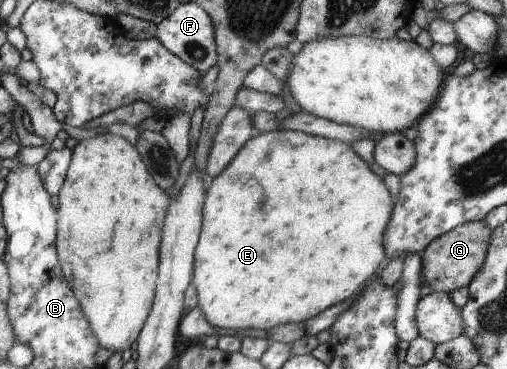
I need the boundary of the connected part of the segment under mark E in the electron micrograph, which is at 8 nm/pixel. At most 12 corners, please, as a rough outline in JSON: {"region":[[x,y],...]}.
{"region":[[258,132],[210,179],[192,284],[224,330],[302,323],[386,260],[350,146]]}

